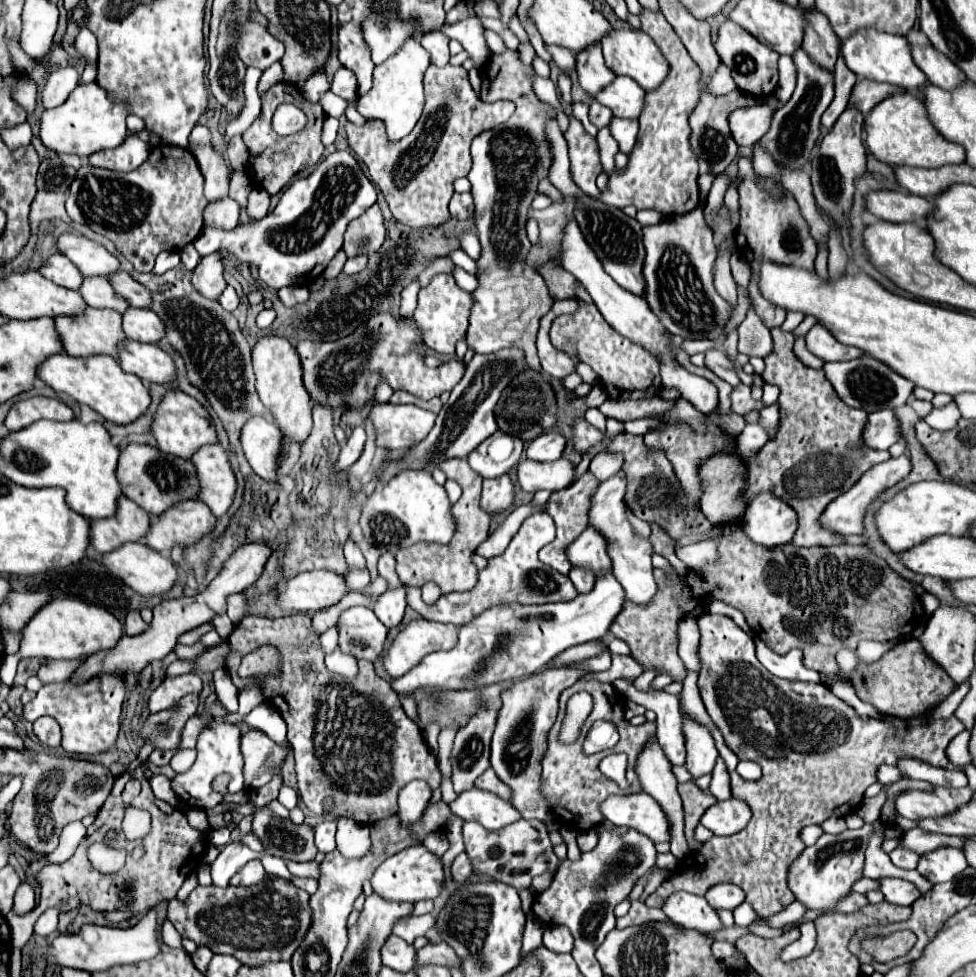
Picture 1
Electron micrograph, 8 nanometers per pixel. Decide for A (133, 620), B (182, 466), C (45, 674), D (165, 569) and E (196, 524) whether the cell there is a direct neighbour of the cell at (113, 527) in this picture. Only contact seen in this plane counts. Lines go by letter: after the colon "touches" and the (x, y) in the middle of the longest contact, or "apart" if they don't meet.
A: apart
B: touches (136, 503)
C: apart
D: touches (119, 546)
E: touches (147, 529)

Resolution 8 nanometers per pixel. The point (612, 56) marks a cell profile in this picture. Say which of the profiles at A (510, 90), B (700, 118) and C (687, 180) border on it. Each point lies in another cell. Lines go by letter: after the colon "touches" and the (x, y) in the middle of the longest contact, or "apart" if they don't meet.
A: apart
B: apart
C: touches (661, 54)

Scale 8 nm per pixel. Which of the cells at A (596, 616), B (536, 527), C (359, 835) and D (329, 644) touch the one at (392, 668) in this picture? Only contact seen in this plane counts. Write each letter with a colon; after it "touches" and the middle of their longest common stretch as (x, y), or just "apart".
A: touches (428, 654)
B: touches (437, 621)
C: apart
D: apart

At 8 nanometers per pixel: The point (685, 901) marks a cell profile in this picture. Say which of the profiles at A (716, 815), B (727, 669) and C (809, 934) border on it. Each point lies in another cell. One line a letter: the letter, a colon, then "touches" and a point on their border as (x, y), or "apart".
A: apart
B: touches (681, 890)
C: apart

